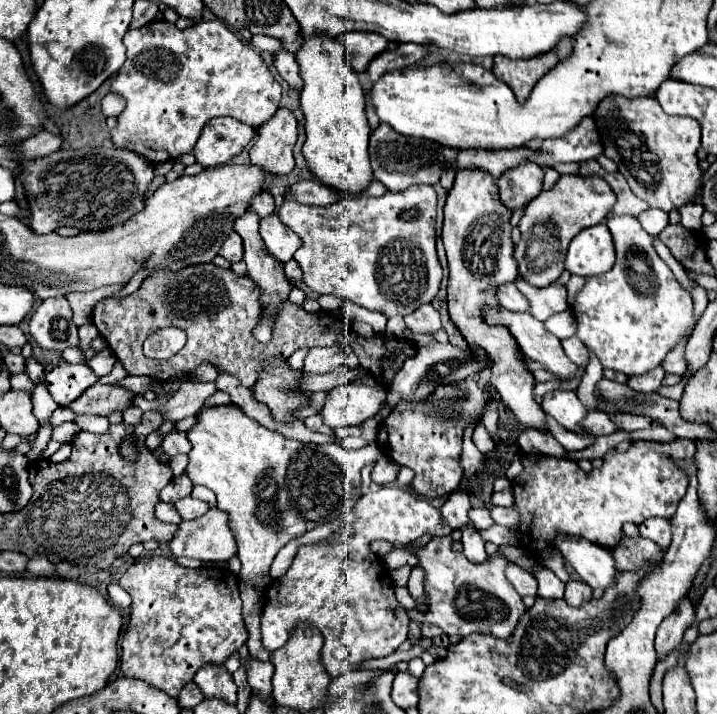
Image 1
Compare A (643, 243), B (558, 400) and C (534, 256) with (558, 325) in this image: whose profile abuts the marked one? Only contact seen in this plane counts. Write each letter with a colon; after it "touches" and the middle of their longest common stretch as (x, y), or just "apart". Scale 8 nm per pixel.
A: touches (575, 320)
B: apart
C: apart

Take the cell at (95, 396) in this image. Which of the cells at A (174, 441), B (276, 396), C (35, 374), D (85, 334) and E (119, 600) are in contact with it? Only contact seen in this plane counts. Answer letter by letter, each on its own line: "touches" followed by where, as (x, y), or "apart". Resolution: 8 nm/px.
A: apart
B: apart
C: apart
D: apart
E: apart

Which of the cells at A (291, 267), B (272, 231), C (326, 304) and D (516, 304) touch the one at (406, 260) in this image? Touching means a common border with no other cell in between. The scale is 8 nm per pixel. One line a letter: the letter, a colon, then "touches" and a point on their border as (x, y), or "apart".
A: touches (299, 267)
B: touches (293, 231)
C: touches (332, 294)
D: apart

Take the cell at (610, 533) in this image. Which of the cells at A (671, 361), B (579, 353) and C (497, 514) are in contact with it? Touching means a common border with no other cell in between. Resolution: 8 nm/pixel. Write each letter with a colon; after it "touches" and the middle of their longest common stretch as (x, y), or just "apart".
A: apart
B: apart
C: touches (518, 515)

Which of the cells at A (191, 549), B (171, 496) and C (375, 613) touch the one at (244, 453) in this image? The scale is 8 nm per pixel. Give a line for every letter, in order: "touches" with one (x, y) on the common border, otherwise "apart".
A: touches (229, 526)
B: touches (189, 478)
C: touches (356, 502)

